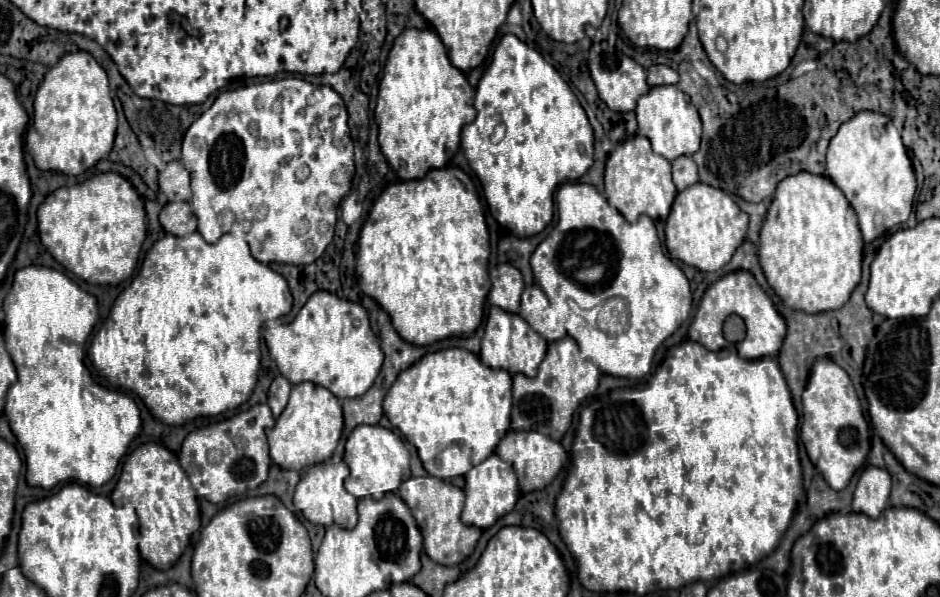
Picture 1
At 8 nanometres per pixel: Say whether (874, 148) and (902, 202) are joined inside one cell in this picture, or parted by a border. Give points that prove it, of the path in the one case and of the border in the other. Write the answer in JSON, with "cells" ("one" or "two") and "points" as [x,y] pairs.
{"cells":"one","points":[[895,182]]}

